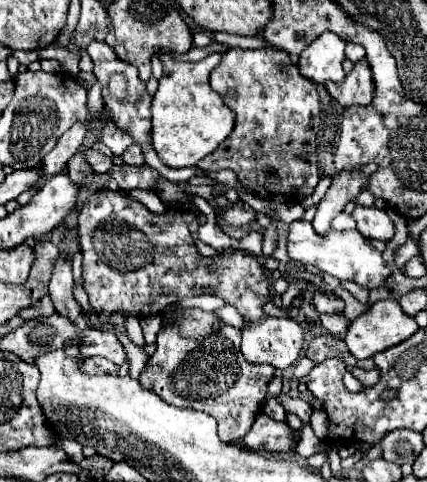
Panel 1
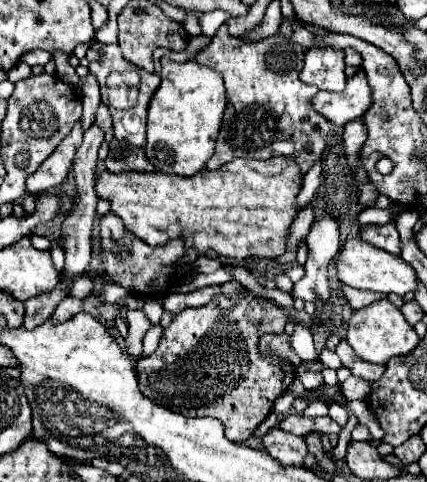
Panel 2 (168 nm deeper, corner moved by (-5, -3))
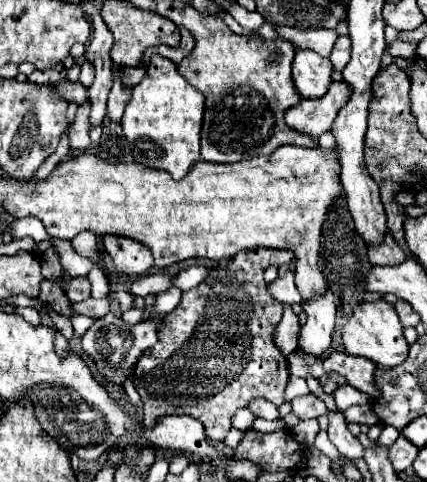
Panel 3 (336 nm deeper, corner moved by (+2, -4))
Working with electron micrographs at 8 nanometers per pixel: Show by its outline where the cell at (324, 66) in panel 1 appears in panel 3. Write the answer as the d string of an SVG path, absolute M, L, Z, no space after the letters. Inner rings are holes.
M298 49L292 61L292 79L294 87L304 99L322 97L332 83L332 63L326 57L320 57L314 51Z

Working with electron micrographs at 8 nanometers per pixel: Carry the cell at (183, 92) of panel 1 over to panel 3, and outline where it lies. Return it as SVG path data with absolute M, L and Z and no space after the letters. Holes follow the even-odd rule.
M152 55L146 75L132 89L120 125L134 161L152 169L168 171L176 181L180 181L190 167L200 161L202 115L204 95L178 73L172 61L162 55Z

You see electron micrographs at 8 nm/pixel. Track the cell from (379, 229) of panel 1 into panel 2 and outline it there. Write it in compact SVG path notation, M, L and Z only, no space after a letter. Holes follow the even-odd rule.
M387 222L383 226L373 226L367 224L361 230L361 238L389 254L399 254L401 252L401 242L399 242L399 232L395 228L395 222Z

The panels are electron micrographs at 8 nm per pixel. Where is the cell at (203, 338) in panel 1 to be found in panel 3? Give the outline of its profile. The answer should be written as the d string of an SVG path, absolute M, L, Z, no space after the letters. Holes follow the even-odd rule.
M282 249L240 251L234 259L212 267L198 287L182 293L178 307L160 323L158 343L140 357L134 369L134 385L144 401L144 425L154 425L154 419L164 415L190 415L204 425L210 441L224 441L232 415L236 409L246 407L250 399L264 397L274 399L274 405L284 403L286 377L290 377L288 361L272 339L284 307L268 293L262 273L268 265L286 265L292 257L290 251Z

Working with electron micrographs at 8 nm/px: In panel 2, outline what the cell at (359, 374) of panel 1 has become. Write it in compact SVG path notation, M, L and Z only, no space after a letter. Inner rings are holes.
M349 376L343 384L343 394L347 400L367 400L369 392L371 392L371 382L367 380L359 380L357 376Z

